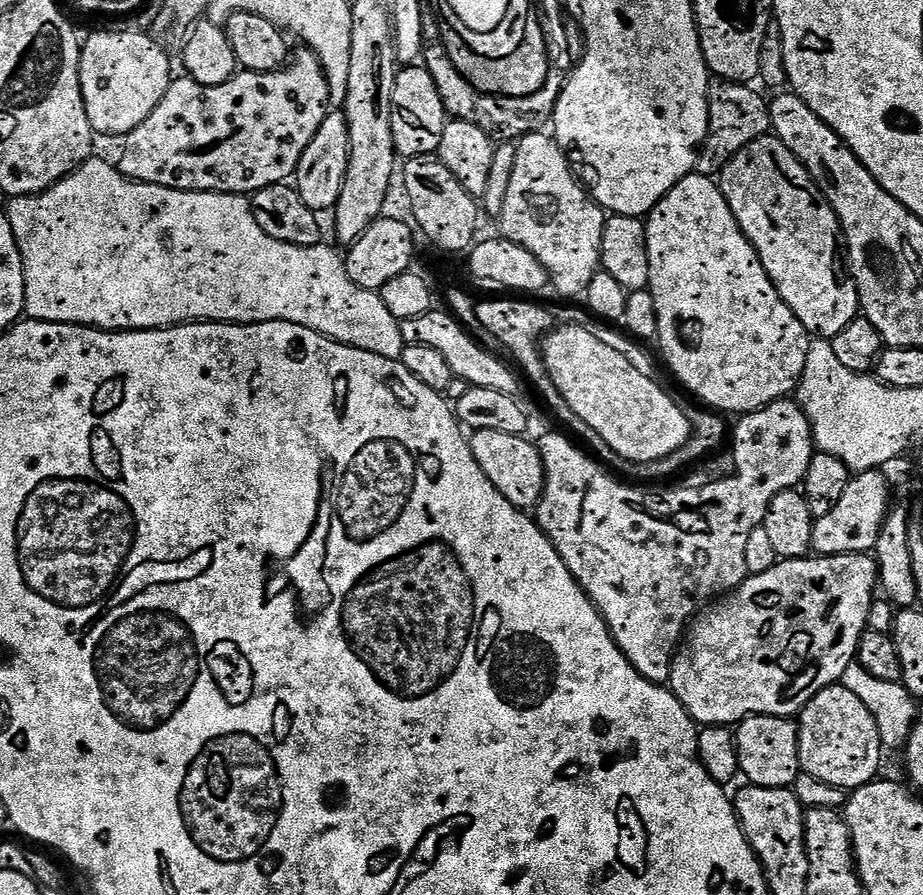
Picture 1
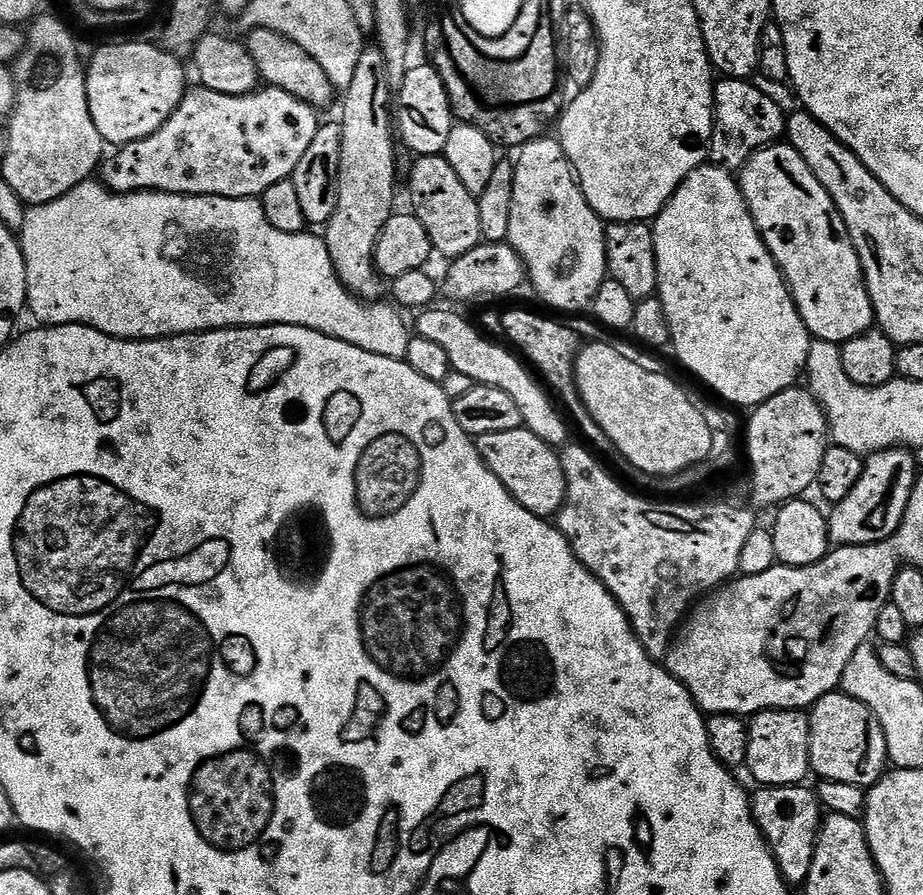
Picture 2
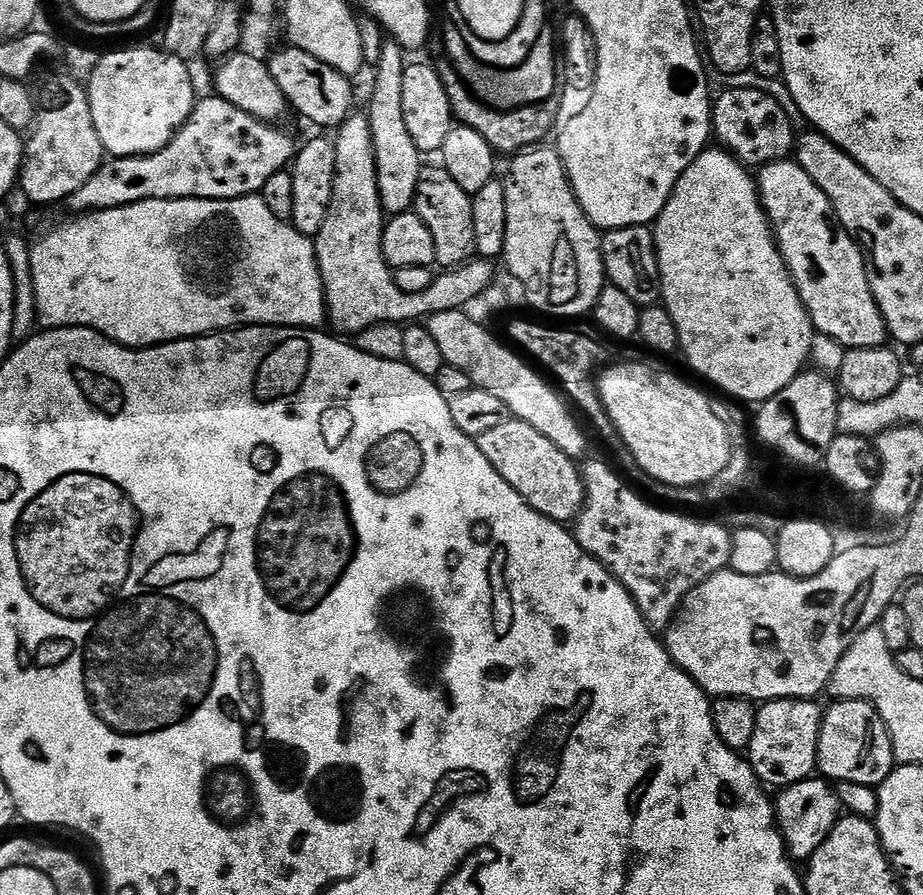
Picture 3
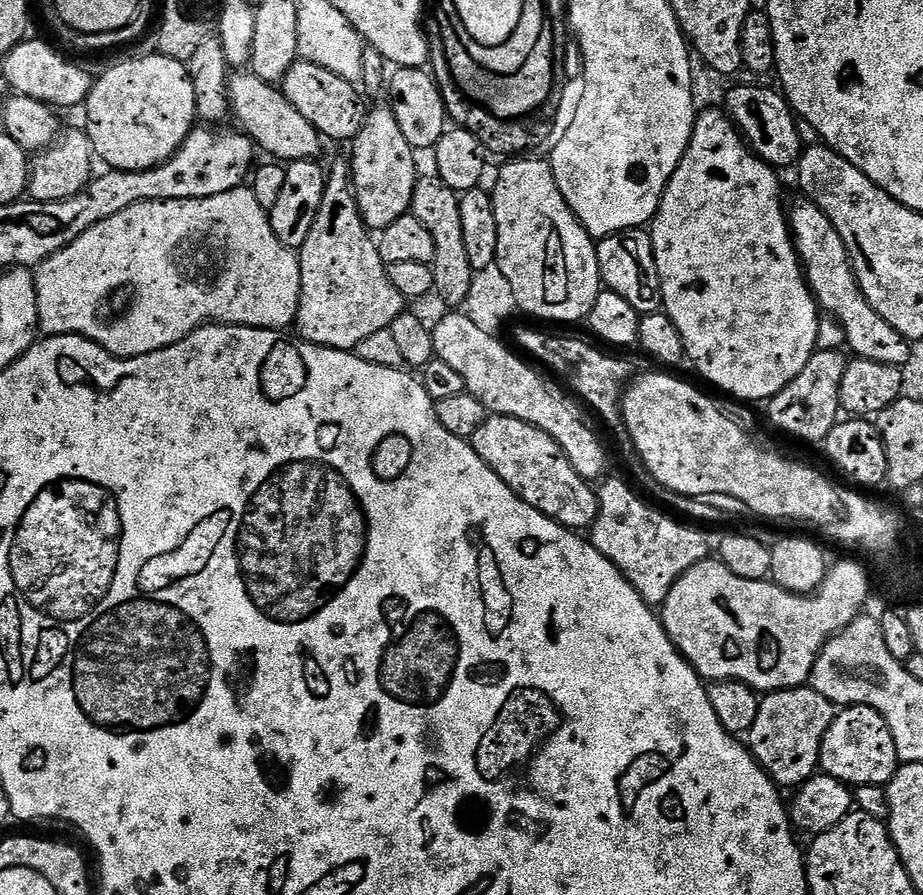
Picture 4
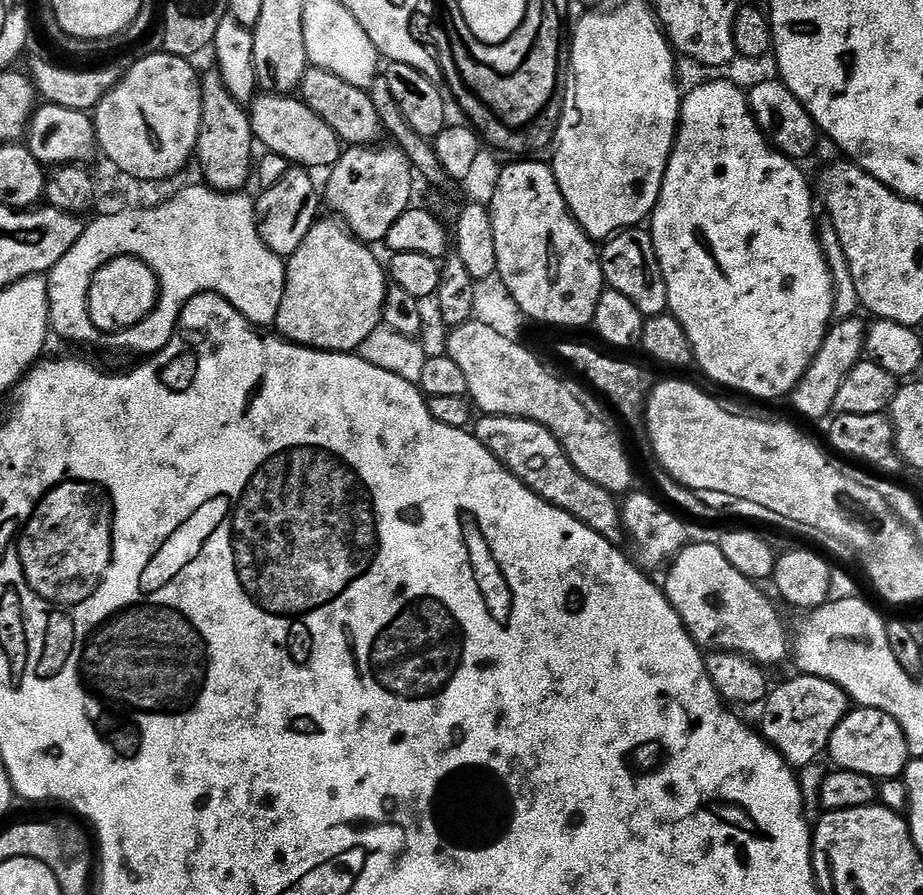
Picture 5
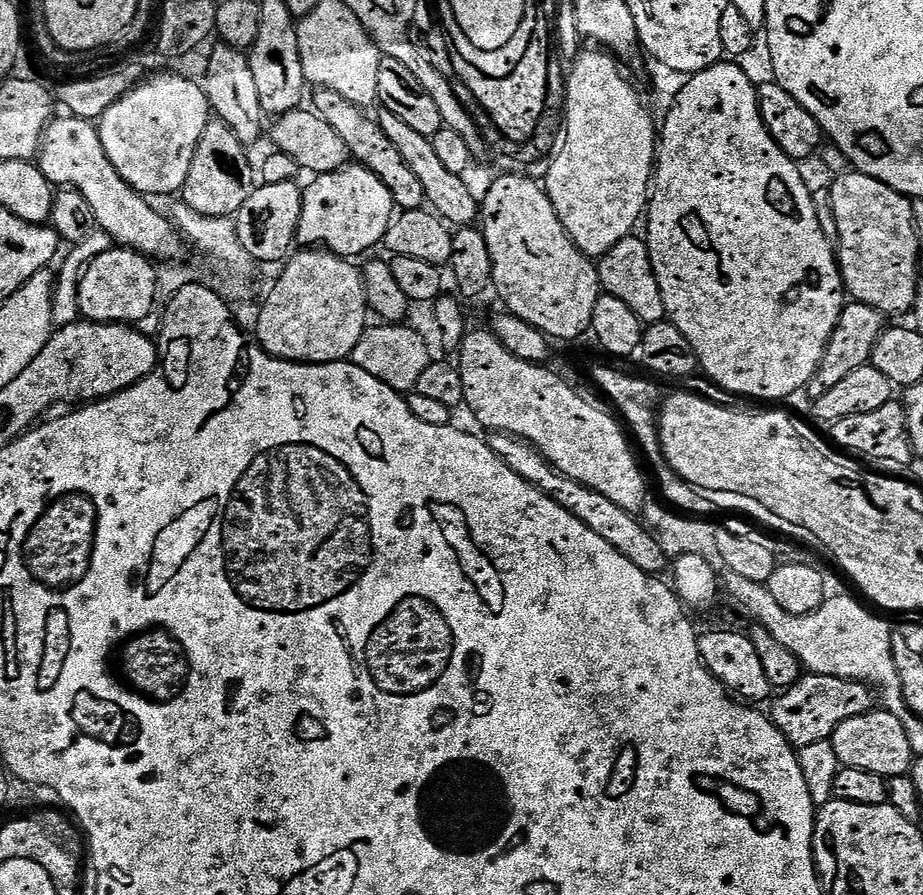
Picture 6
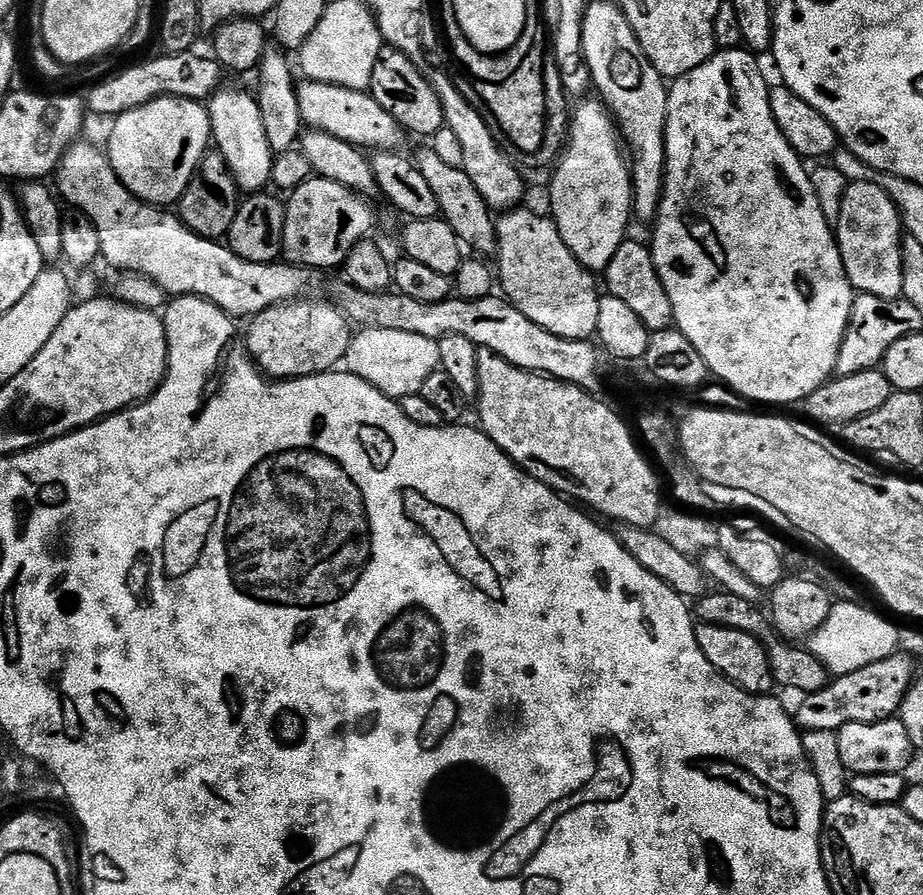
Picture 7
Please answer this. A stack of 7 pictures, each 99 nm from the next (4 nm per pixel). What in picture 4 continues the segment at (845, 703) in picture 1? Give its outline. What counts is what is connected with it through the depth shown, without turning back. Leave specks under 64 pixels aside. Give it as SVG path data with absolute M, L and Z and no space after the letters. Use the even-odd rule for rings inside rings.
M853 704L837 711L830 730L826 730L820 747L819 771L833 776L849 786L875 784L887 786L898 767L898 757L890 726L873 708L864 704Z

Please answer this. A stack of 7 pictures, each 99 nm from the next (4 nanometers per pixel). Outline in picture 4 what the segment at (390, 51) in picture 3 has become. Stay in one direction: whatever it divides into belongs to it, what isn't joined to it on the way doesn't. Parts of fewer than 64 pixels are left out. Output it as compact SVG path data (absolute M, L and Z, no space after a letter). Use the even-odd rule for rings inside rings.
M387 103L378 105L365 115L364 127L351 141L350 148L352 190L356 194L360 215L369 229L382 230L390 226L390 222L409 215L418 179L417 153L410 142L406 142L406 134L402 134L402 126L398 126L398 118Z

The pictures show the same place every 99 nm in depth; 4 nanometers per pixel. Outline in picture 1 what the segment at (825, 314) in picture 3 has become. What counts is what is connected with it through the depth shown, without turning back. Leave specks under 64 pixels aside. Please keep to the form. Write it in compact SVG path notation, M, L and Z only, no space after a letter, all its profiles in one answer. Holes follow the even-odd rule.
M769 134L761 136L748 148L743 148L719 173L718 183L730 210L736 215L740 229L756 247L772 285L806 331L816 338L842 334L842 330L846 330L846 326L850 326L850 322L861 315L860 295L846 263L840 215L832 208L824 189L804 169L804 163L775 135Z

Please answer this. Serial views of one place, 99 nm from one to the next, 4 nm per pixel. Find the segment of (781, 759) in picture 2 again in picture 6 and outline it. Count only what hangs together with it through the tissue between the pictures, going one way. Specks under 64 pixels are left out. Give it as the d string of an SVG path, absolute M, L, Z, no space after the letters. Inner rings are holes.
M808 674L792 688L775 697L776 705L770 711L770 719L778 726L789 744L801 750L818 742L831 741L834 730L838 730L842 722L873 711L872 695L874 696L873 689L867 684L833 676Z

